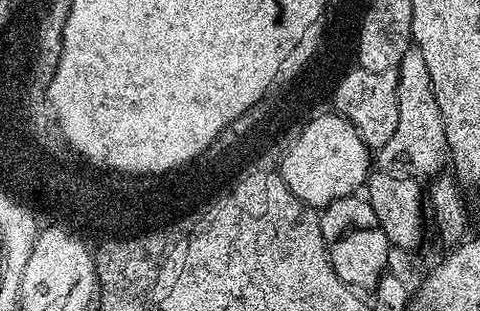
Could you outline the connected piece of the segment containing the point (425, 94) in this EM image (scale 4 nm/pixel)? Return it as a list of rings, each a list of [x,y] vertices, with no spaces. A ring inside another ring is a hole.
[[[416,48],[409,49],[397,66],[397,99],[399,100],[399,124],[395,124],[395,133],[391,140],[376,151],[376,169],[394,174],[400,178],[433,180],[446,169],[449,145],[445,135],[443,116],[431,88],[431,72],[427,72],[427,60]]]

